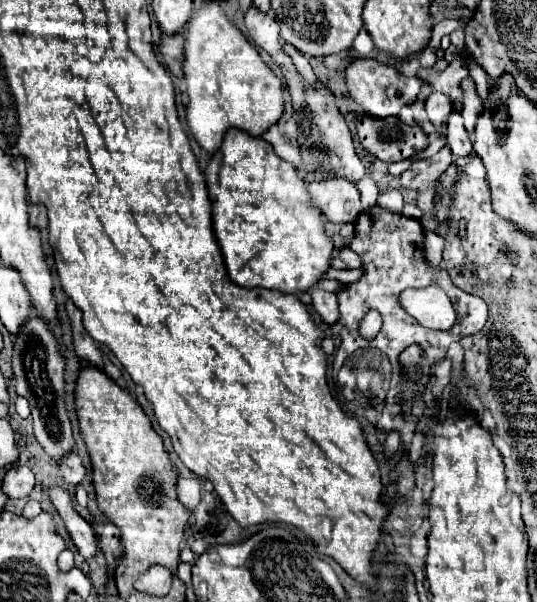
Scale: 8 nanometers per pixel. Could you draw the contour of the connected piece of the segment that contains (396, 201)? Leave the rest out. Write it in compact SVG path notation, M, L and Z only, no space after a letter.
M386 190L386 192L382 192L378 196L378 206L388 210L388 212L402 212L404 202L402 202L400 190Z

